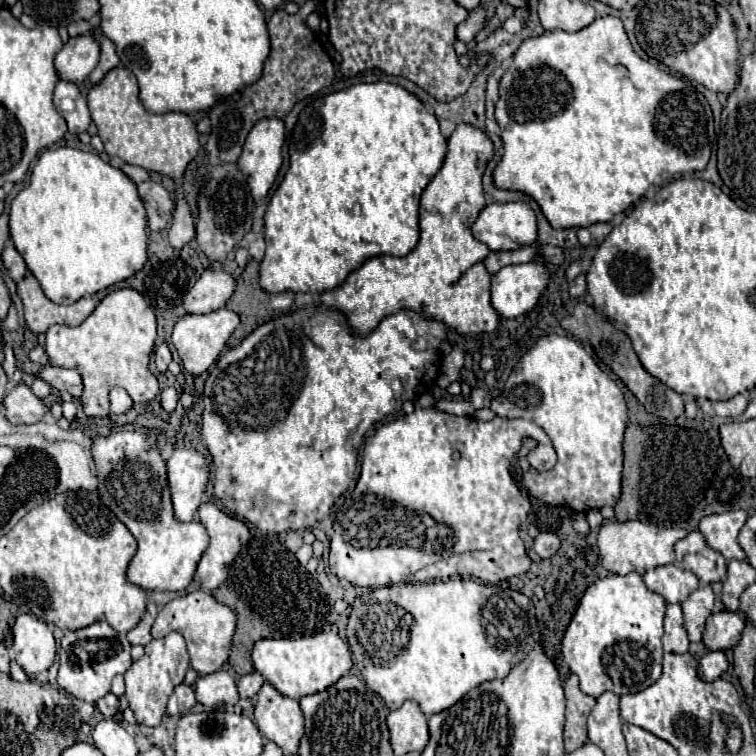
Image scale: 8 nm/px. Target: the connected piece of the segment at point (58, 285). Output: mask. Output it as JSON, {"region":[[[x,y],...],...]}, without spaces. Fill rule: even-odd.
{"region":[[[68,146],[44,150],[38,158],[30,184],[12,200],[10,236],[44,294],[56,304],[72,304],[86,294],[122,282],[142,270],[148,260],[148,216],[136,184],[98,154]]]}

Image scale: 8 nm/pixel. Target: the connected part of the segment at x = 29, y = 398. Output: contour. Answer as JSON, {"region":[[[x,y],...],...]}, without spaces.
{"region":[[[20,382],[4,398],[4,414],[12,424],[34,424],[46,416],[46,404],[34,396],[30,386]]]}

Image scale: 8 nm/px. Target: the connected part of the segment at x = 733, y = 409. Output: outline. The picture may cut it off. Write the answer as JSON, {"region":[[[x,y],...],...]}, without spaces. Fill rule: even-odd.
{"region":[[[738,394],[738,396],[730,398],[730,400],[724,400],[724,402],[706,400],[702,404],[702,410],[708,416],[730,416],[730,418],[736,418],[736,416],[740,416],[746,410],[746,406],[748,406],[748,398]]]}

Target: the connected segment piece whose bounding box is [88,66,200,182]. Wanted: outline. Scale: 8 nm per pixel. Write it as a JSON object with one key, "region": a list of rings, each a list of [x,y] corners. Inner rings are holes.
{"region":[[[124,66],[112,68],[104,76],[104,80],[88,92],[88,108],[92,114],[92,122],[98,126],[104,150],[110,156],[118,156],[132,166],[140,166],[148,172],[158,172],[176,178],[176,182],[182,182],[188,162],[200,150],[198,132],[188,114],[150,114],[138,98],[136,76]]]}

